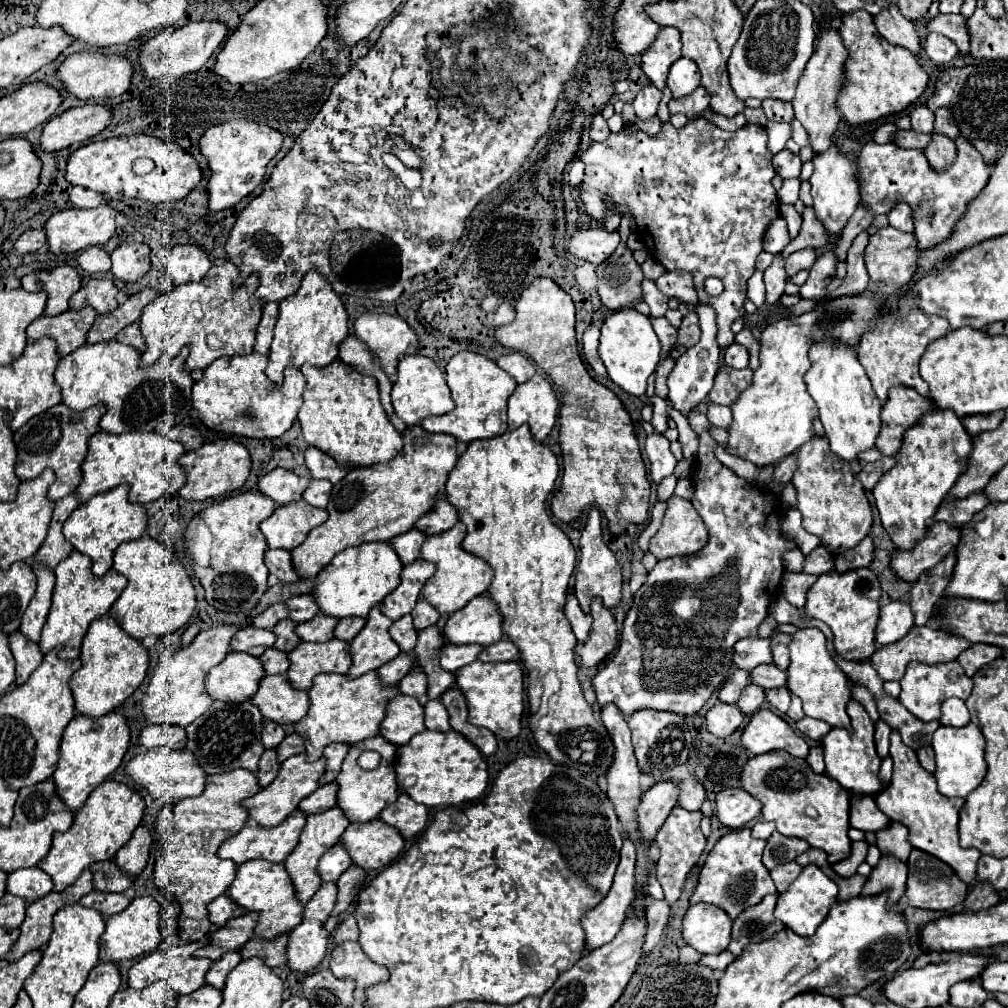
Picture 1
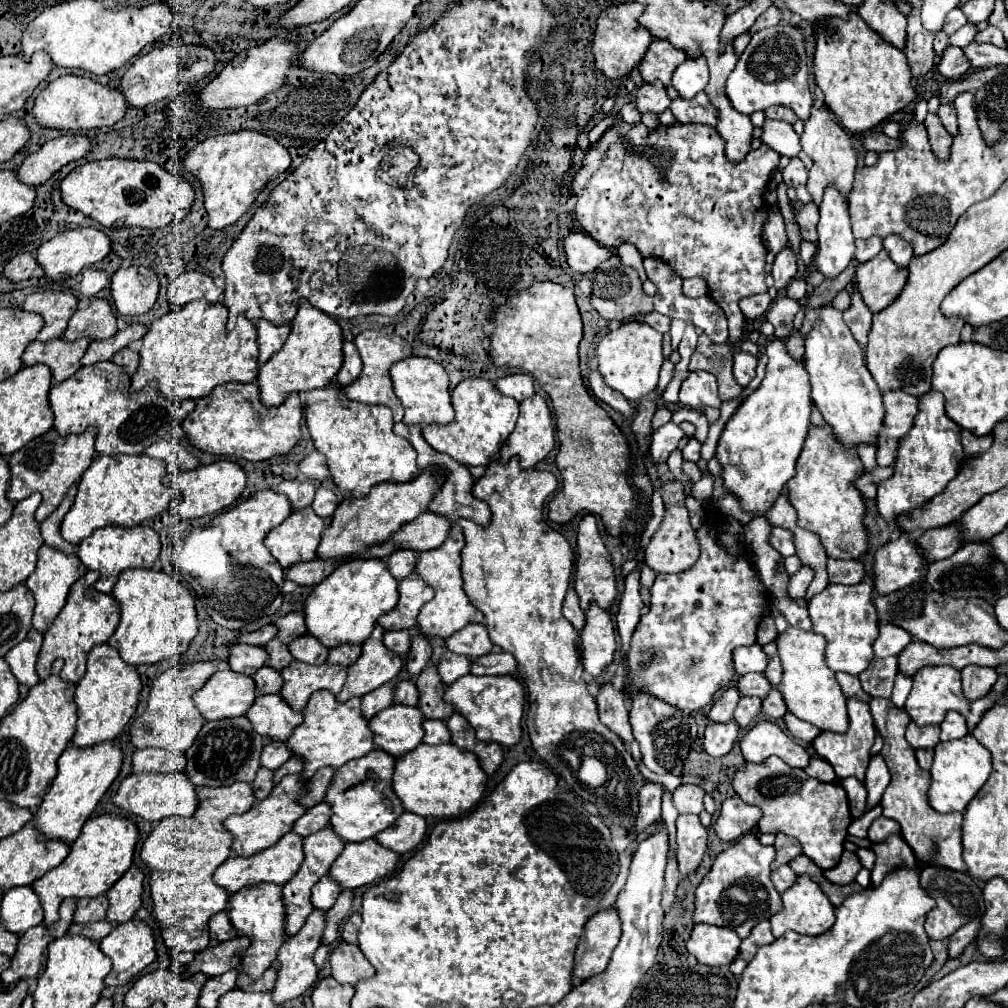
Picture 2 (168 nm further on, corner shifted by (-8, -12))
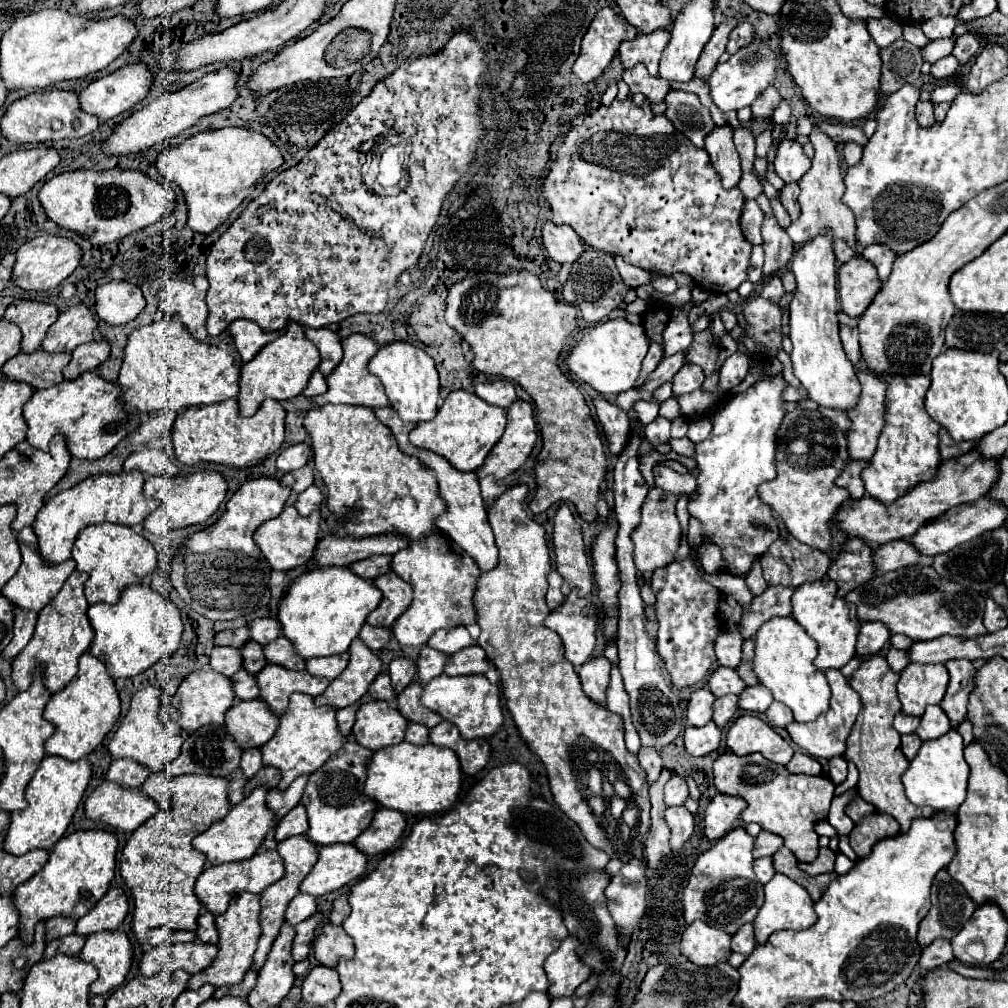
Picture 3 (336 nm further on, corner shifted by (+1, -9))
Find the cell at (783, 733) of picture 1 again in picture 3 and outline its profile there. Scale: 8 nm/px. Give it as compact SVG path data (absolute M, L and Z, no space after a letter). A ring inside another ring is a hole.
M743 714L731 724L727 732L727 746L737 756L759 752L767 760L783 766L793 756L793 748L769 724L753 714Z

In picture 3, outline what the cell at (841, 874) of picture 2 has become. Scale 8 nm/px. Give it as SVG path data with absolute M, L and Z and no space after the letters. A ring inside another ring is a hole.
M819 848L817 860L815 862L799 862L799 868L811 876L817 876L817 874L833 872L833 864L835 864L835 854L829 848Z

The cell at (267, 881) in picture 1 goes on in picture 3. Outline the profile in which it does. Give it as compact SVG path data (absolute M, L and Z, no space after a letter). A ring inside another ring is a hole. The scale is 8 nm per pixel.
M243 892L239 894L235 900L231 900L227 912L223 916L215 918L215 926L219 932L219 952L217 958L211 962L209 968L205 968L197 978L203 984L213 984L215 988L219 986L235 986L243 980L245 972L251 968L253 964L253 952L257 948L257 940L261 936L261 926L259 926L259 896L251 894L251 892Z

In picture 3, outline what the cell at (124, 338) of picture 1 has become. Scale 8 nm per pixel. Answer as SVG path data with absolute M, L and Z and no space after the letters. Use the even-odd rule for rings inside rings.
M109 358L109 360L105 360L103 364L99 364L97 368L95 368L95 372L97 372L97 376L101 376L101 378L105 378L105 380L109 380L109 382L117 382L117 374L119 374L119 368L121 368L121 358Z

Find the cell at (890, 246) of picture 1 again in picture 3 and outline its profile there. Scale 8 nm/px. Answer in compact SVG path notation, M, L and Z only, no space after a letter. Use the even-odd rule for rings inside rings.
M851 258L839 268L839 300L841 312L857 318L871 304L879 292L881 282L877 280L875 266L865 258Z

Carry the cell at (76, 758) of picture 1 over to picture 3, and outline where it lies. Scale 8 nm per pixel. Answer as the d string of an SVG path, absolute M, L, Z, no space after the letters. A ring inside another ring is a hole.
M59 756L43 758L31 782L25 788L27 808L11 814L11 826L3 842L3 850L7 850L13 856L27 854L29 850L35 850L35 848L51 850L51 846L55 846L55 842L67 830L73 818L73 812L77 810L81 796L89 784L89 778L91 778L91 764L87 758L81 758L77 762L69 762Z

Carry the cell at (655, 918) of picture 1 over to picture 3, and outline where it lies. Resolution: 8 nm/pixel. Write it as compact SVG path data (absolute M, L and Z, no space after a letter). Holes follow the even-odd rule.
M663 768L661 776L649 788L649 796L651 796L651 804L653 804L653 808L651 808L651 830L645 838L645 856L647 856L649 868L657 868L657 862L671 852L669 828L663 820L663 812L665 812L663 786L669 778L671 778L671 772L667 768Z

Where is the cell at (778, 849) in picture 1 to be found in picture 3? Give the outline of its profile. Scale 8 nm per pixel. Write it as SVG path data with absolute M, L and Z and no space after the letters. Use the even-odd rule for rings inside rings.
M761 830L755 838L755 848L753 848L753 856L761 858L761 856L773 856L779 848L783 846L783 838L771 832Z

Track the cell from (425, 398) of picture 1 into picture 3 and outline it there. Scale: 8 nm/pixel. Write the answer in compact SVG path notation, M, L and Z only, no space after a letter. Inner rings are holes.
M393 340L393 342L379 346L377 354L369 360L367 366L369 366L369 372L375 374L385 386L389 404L397 410L403 422L425 422L437 414L439 374L437 374L433 358L427 352L423 352L421 348L409 342Z

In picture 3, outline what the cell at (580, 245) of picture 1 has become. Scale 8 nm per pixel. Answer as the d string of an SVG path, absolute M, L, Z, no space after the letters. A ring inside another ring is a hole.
M553 222L543 224L541 242L543 242L547 254L559 264L575 262L585 250L581 238L569 226L557 226Z

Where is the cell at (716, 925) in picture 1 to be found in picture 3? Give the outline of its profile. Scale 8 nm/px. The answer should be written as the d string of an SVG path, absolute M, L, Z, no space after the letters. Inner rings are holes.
M693 922L683 932L679 948L689 962L697 966L713 966L717 962L729 960L731 936L703 922Z

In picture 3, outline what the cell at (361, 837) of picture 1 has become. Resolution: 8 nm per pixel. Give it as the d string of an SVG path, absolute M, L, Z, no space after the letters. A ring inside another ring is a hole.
M333 844L321 848L317 854L317 864L299 886L303 894L329 894L357 880L367 870L367 856L353 844Z

